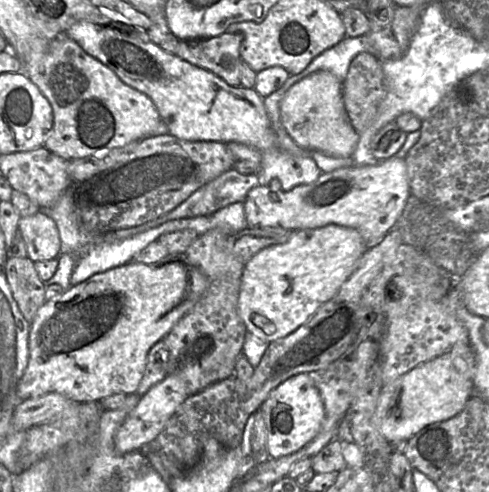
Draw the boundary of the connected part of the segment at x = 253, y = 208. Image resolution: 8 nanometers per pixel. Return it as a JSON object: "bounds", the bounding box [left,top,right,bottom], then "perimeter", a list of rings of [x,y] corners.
{"bounds":[243,156,410,249],"perimeter":[[[393,156],[376,165],[344,167],[321,173],[311,184],[288,191],[259,184],[249,191],[243,204],[248,228],[283,228],[292,232],[335,224],[355,229],[366,249],[371,249],[394,228],[410,198],[405,160]]]}

